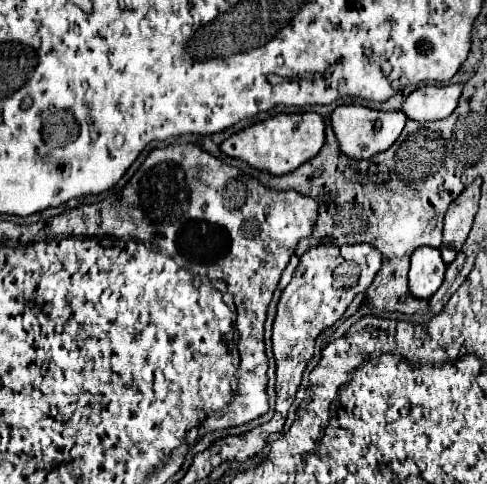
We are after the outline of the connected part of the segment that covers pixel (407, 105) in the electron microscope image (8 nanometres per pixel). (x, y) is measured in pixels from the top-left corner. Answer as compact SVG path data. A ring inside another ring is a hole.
M430 85L412 91L402 103L402 113L412 121L446 119L458 105L462 85Z

